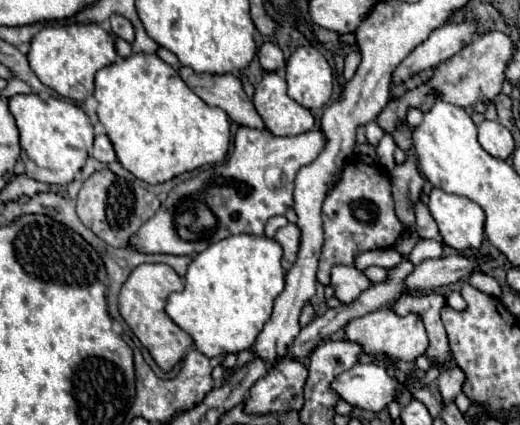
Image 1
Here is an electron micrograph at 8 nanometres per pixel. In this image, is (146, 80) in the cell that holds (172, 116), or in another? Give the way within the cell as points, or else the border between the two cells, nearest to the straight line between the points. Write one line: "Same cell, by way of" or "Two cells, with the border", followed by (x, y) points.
Same cell, by way of (172, 105), (150, 95)

